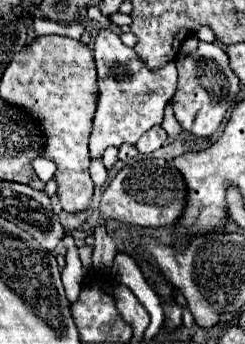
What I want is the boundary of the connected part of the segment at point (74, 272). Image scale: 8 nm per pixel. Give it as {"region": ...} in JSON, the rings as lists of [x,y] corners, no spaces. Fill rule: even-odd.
{"region":[[[65,237],[65,245],[67,245],[67,265],[63,267],[61,275],[63,275],[63,287],[65,287],[65,295],[69,299],[69,303],[75,303],[81,291],[81,281],[83,281],[83,269],[81,269],[81,261],[77,255],[77,245],[73,239]]]}

